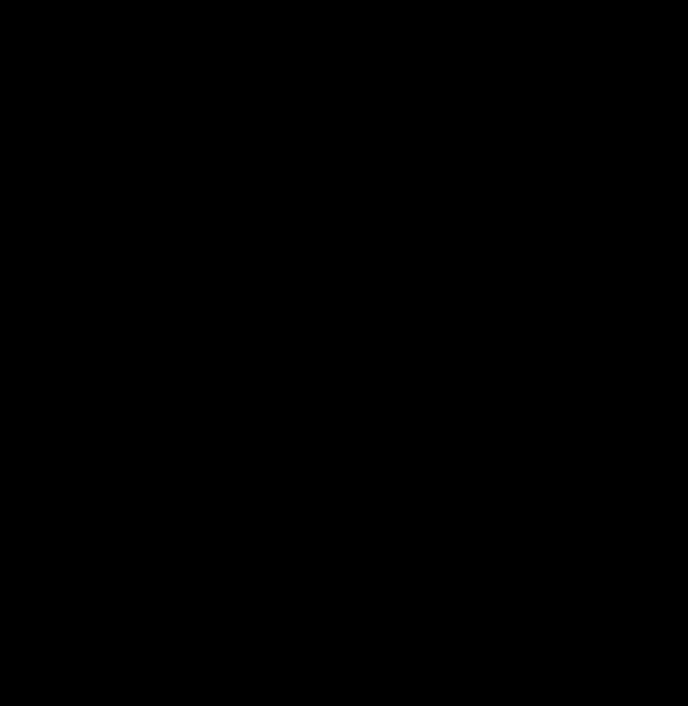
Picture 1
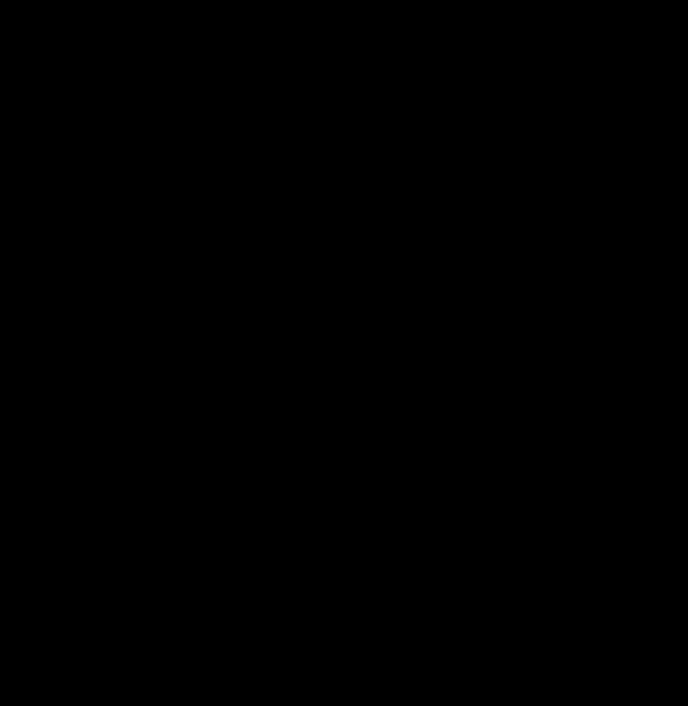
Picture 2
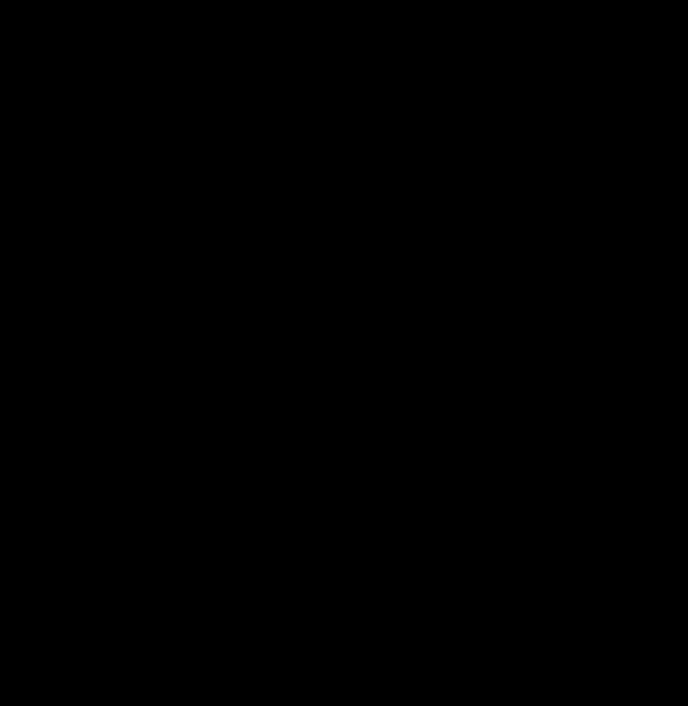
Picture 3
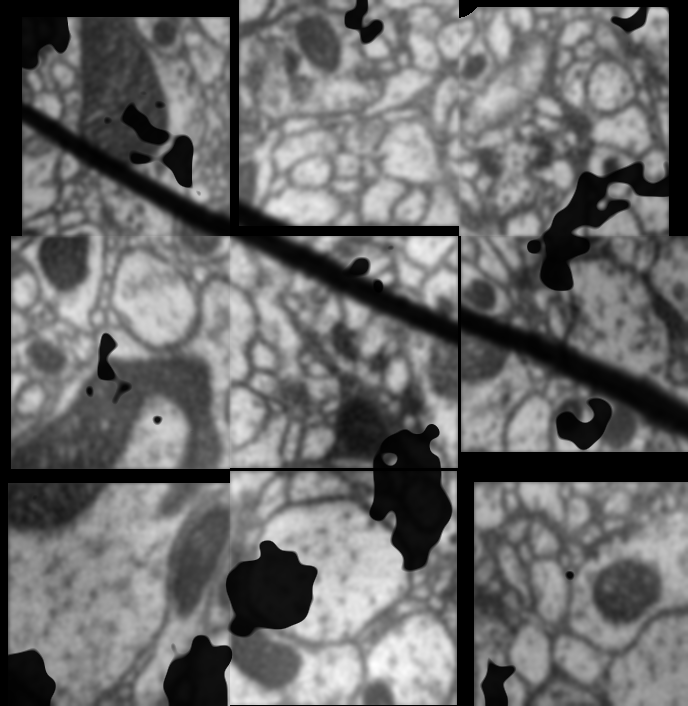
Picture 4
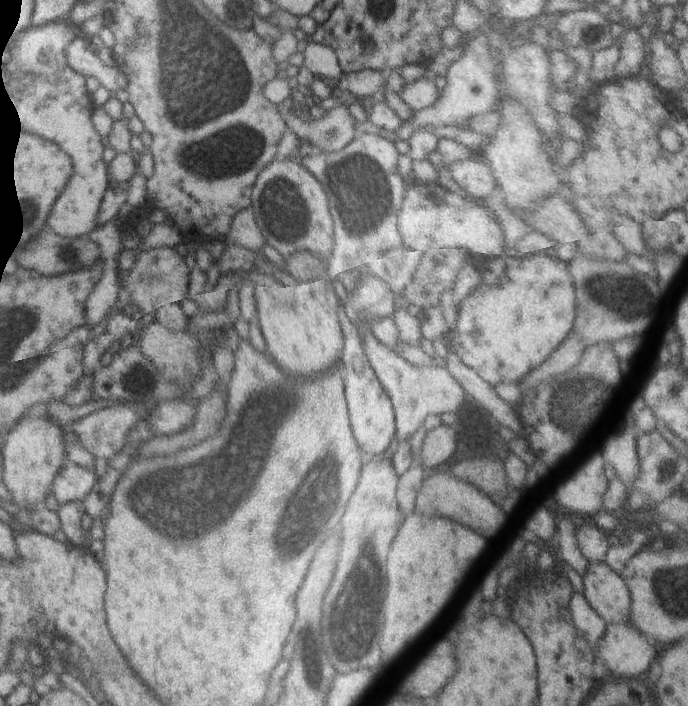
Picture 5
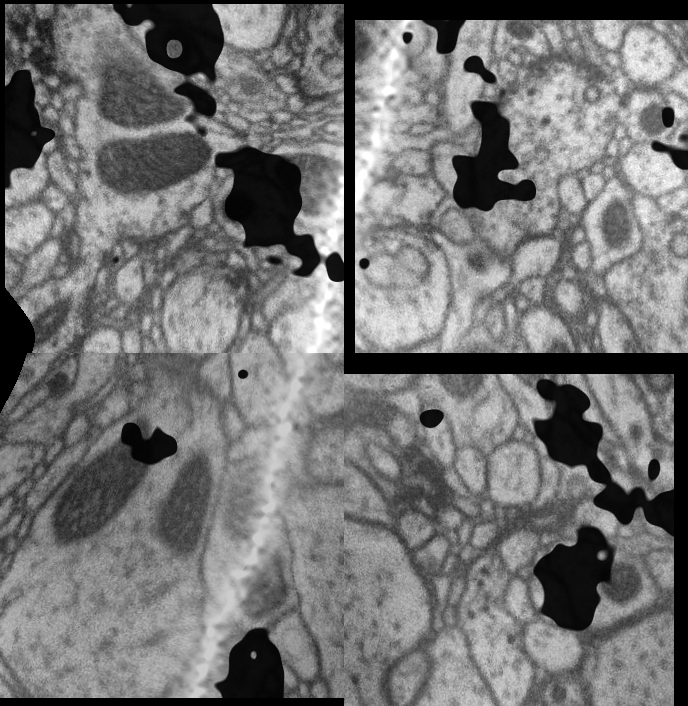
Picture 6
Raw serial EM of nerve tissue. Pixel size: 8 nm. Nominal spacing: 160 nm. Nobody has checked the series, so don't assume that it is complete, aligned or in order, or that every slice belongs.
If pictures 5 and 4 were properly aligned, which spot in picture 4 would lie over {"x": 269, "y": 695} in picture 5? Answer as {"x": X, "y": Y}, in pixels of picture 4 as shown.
{"x": 137, "y": 687}

